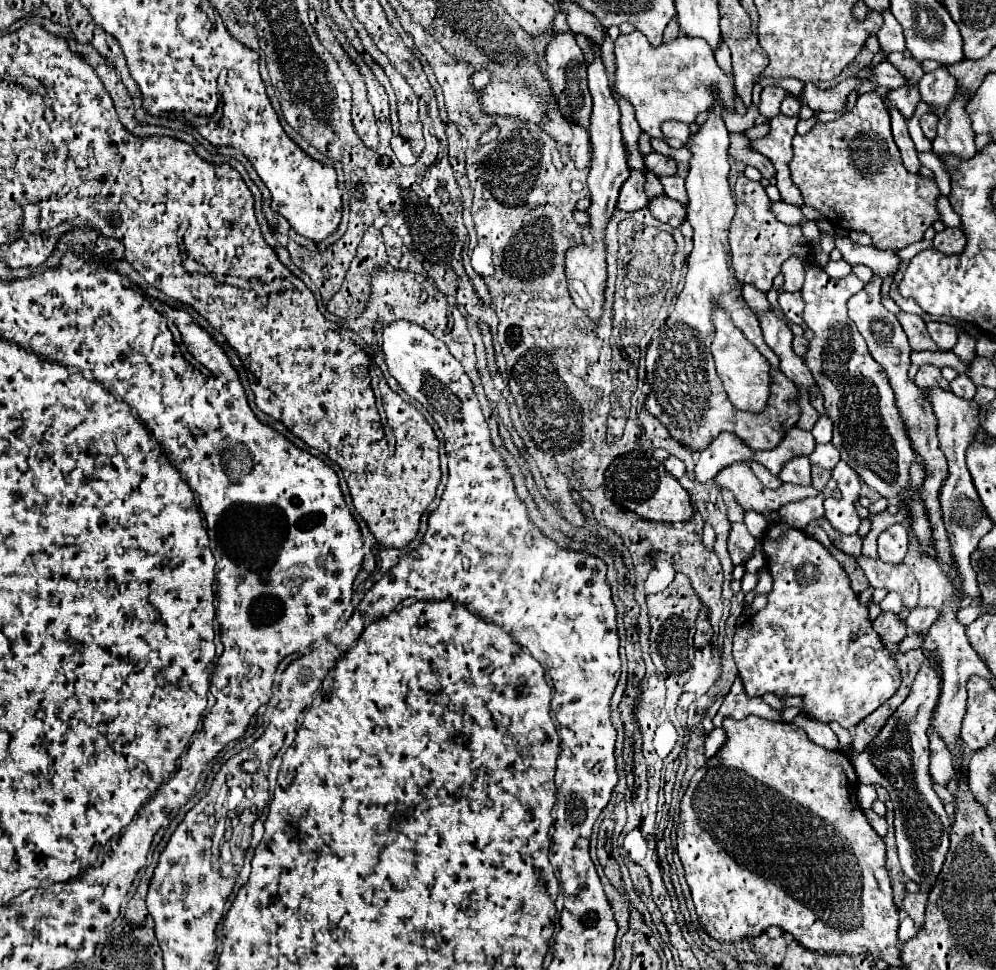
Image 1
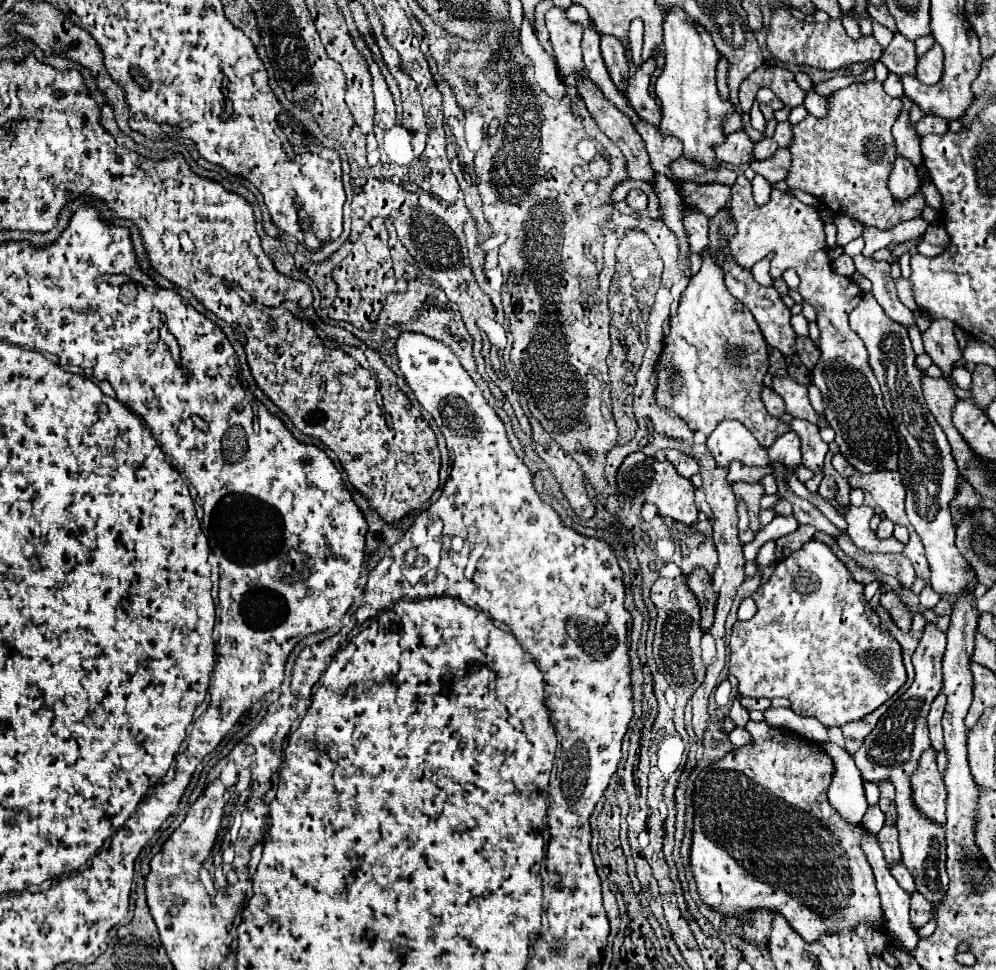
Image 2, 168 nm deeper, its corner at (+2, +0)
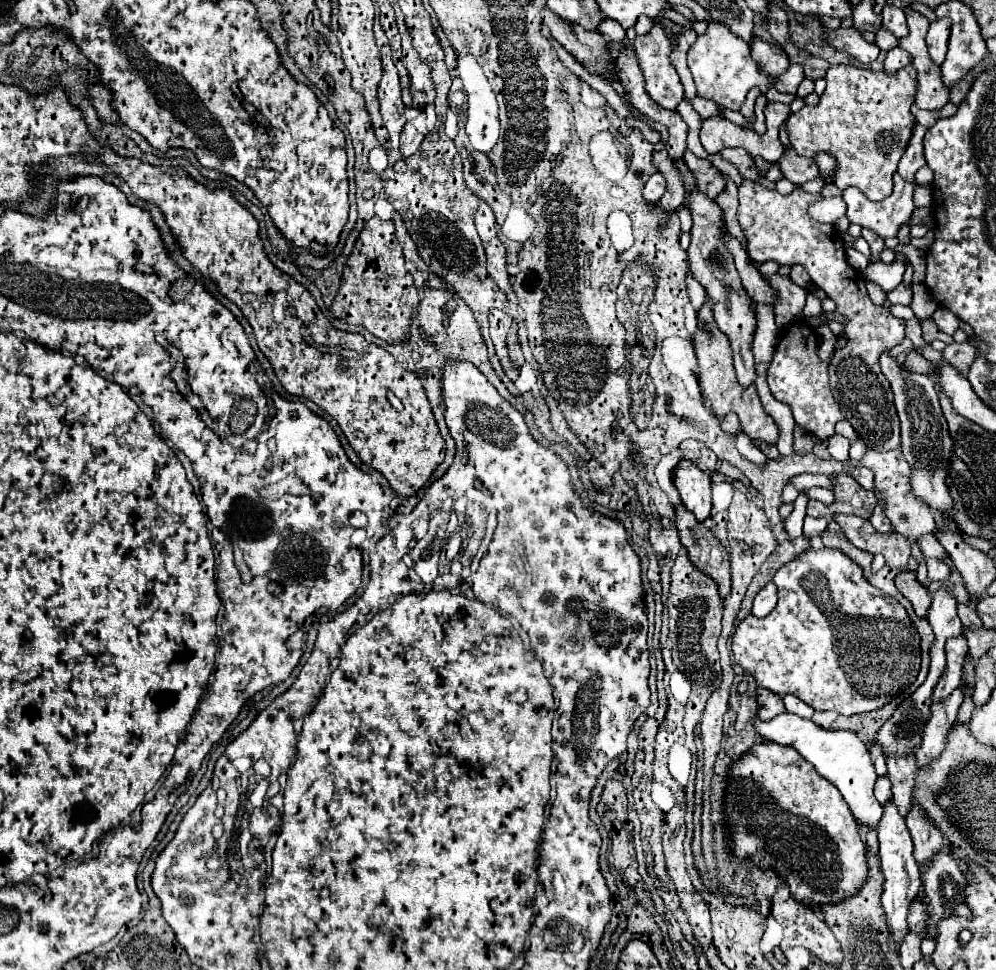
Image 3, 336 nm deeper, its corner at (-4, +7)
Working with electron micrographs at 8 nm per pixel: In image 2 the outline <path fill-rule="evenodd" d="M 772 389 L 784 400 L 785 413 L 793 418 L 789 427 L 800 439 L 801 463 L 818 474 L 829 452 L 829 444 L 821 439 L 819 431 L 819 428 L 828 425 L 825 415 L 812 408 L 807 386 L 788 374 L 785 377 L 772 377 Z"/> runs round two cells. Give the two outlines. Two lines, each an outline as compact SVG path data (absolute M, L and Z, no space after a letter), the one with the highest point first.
M787 374L785 377L772 377L772 389L782 397L786 405L785 413L792 418L806 420L818 428L828 425L825 415L812 408L806 385L800 384Z
M791 419L791 431L798 435L801 443L801 463L818 474L823 469L824 457L829 452L829 444L820 437L818 426L803 419Z

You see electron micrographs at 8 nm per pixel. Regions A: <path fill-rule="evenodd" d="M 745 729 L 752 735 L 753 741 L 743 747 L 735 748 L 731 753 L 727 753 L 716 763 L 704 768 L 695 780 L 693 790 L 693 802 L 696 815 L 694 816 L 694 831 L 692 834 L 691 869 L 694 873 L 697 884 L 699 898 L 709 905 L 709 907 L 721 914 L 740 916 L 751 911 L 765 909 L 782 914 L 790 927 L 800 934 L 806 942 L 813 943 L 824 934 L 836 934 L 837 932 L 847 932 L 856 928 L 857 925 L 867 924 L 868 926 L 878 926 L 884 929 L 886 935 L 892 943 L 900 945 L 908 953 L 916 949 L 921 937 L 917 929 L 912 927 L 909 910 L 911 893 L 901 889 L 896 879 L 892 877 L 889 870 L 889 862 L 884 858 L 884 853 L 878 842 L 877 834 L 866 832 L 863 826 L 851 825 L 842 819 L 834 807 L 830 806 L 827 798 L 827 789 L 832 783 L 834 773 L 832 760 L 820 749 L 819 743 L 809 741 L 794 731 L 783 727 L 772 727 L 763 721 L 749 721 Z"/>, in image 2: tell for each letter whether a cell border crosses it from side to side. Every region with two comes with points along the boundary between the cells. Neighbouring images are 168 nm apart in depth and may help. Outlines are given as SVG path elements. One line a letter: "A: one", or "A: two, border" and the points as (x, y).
A: two, border (866, 833), (860, 838), (859, 844), (874, 877), (883, 914), (884, 928)

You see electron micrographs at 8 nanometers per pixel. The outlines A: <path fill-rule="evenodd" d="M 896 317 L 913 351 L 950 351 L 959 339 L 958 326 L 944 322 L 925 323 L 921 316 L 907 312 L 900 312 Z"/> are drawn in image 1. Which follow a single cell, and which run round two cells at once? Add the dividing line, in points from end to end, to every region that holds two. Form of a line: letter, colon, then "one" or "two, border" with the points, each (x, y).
A: two, border (927, 323), (925, 325), (927, 333), (943, 350)

